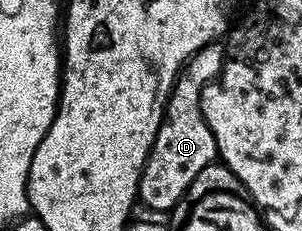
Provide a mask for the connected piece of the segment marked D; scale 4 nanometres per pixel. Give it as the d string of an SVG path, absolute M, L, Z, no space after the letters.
M220 42L203 45L189 56L173 82L173 92L165 102L159 133L155 133L151 153L147 157L137 186L138 200L142 204L145 202L153 211L171 212L201 170L218 158L217 142L203 117L201 94L203 89L221 74L224 60L225 49Z

